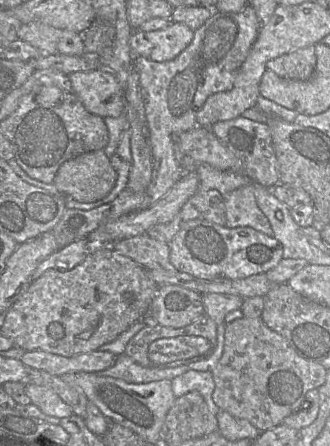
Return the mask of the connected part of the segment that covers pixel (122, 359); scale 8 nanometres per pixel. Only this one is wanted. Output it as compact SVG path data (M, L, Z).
M123 353L117 356L115 363L111 367L93 373L121 379L128 383L148 383L164 379L172 380L188 370L192 370L188 365L177 365L166 368L144 367Z

